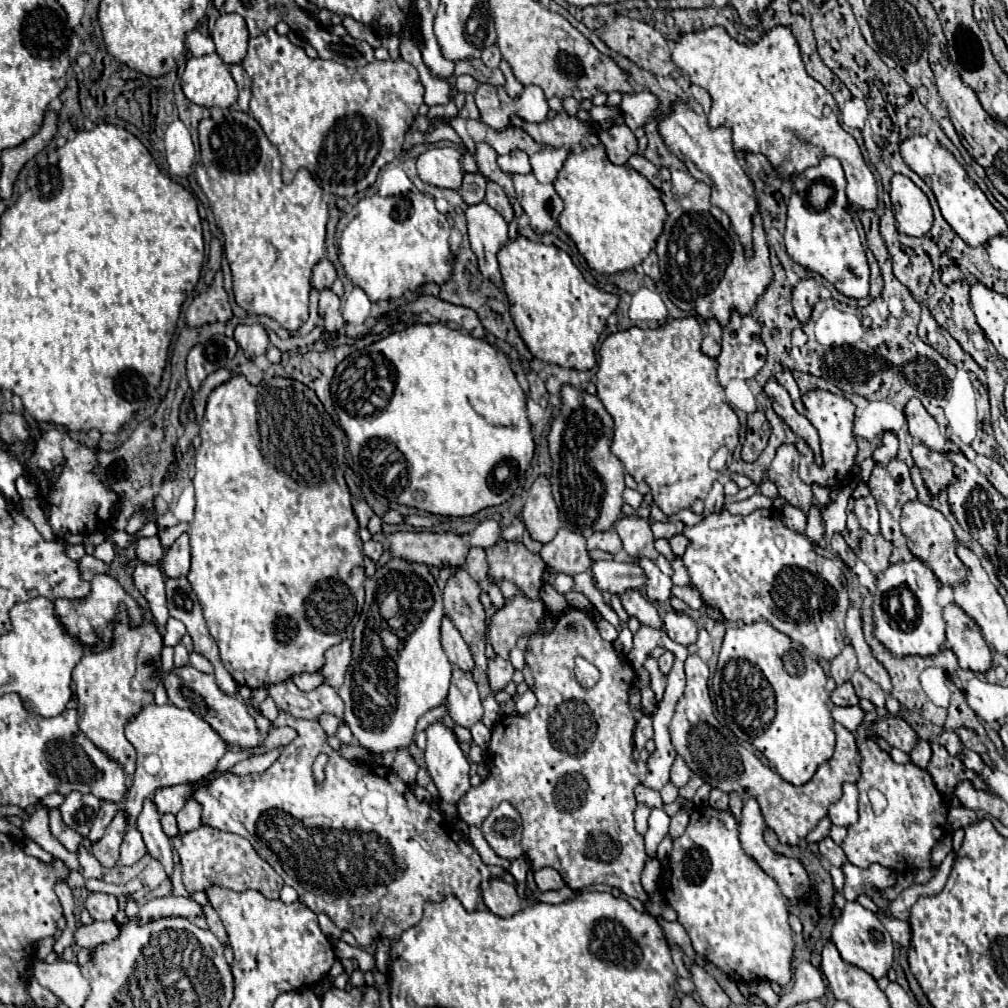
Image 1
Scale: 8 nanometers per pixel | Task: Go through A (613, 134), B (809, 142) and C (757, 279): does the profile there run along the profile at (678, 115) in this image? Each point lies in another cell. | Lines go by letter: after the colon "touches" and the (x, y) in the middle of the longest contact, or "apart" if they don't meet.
A: apart
B: touches (724, 126)
C: touches (730, 220)

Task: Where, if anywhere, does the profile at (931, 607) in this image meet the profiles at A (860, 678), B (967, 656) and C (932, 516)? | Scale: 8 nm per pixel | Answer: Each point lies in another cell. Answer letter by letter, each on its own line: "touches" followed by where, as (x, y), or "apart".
A: apart
B: touches (945, 625)
C: touches (927, 566)

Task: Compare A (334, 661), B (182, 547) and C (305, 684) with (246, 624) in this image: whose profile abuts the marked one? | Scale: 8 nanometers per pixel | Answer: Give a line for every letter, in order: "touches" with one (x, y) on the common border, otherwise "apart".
A: touches (329, 648)
B: touches (189, 552)
C: touches (304, 672)

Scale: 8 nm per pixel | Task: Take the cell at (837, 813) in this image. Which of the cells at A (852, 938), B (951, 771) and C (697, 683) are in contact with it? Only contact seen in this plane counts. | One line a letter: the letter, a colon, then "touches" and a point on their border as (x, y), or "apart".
A: apart
B: apart
C: touches (841, 795)

